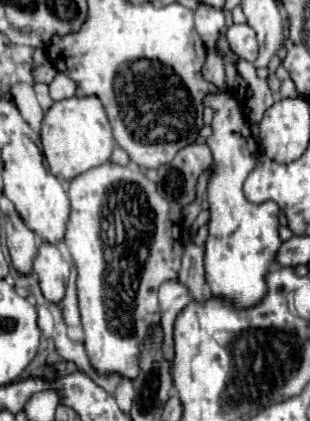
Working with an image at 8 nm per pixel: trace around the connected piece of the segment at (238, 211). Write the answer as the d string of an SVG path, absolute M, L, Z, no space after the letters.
M208 94L204 104L216 110L212 120L212 136L206 144L214 156L214 172L208 182L210 204L210 232L206 240L206 282L210 292L238 310L254 308L268 292L266 274L276 262L282 240L278 236L278 206L264 202L260 206L250 204L244 198L242 184L256 166L258 144L250 134L244 120L244 104L232 94Z

